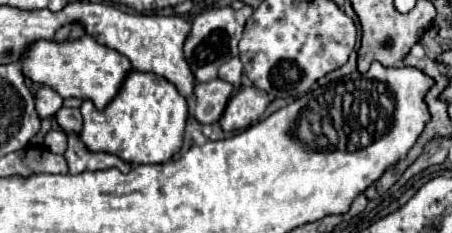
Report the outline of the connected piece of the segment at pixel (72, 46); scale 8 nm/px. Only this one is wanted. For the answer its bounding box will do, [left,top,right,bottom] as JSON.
[22,35,132,111]

